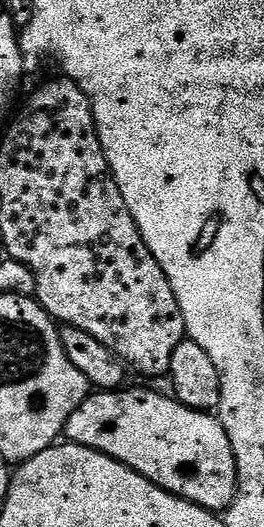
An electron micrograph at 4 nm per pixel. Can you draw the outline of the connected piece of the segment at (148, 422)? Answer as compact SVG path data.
M129 389L90 393L71 412L64 437L77 446L111 456L168 494L196 502L204 510L228 510L237 495L237 465L220 417L184 406L168 393Z

